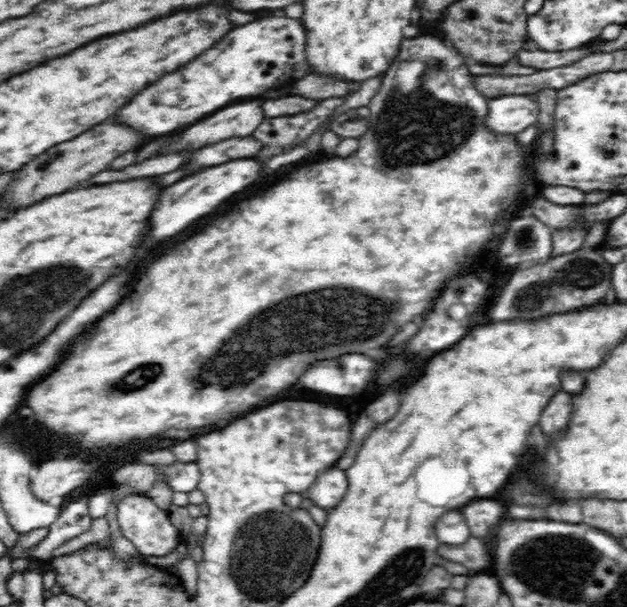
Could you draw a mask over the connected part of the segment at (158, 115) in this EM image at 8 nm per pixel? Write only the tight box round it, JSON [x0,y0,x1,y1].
[123,16,309,136]

